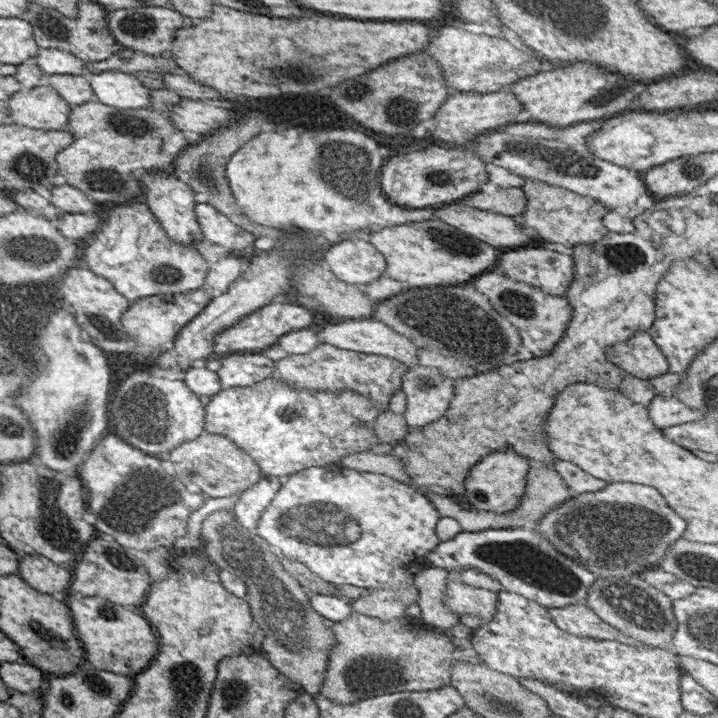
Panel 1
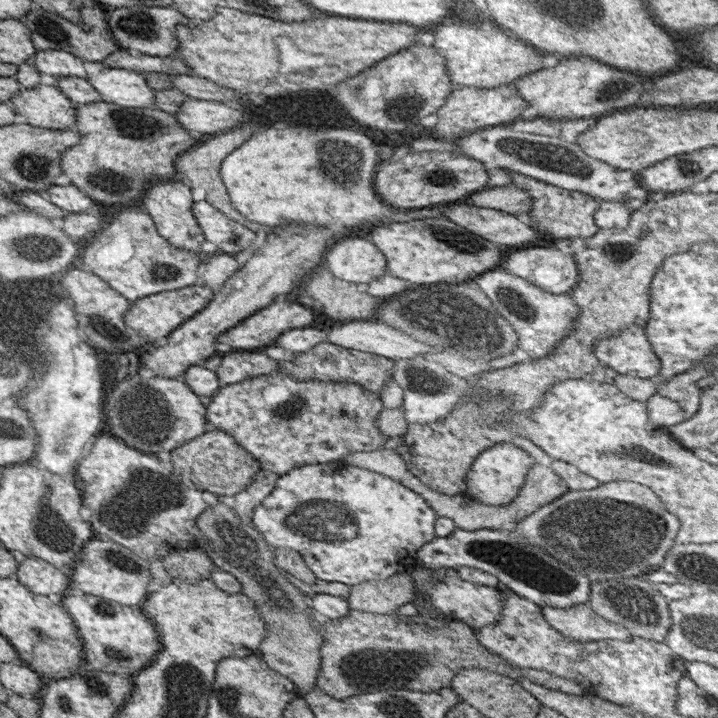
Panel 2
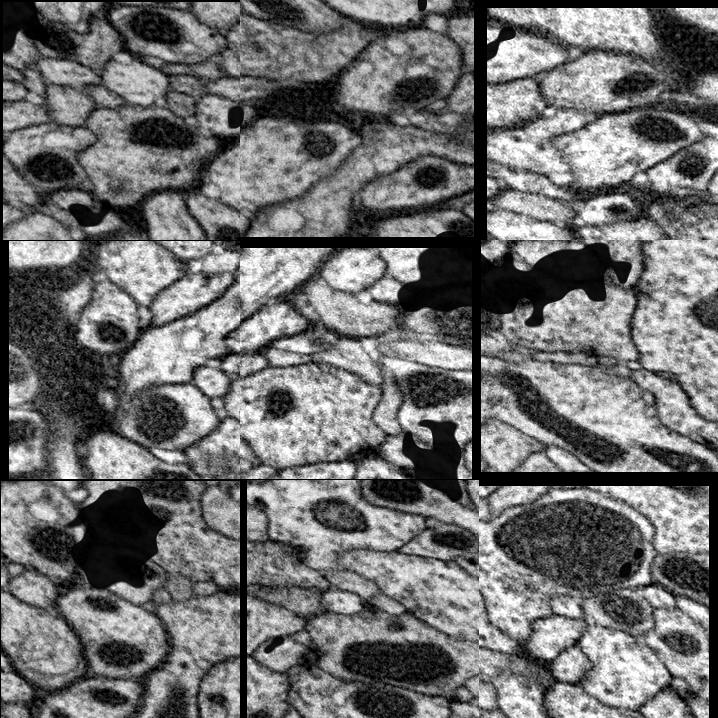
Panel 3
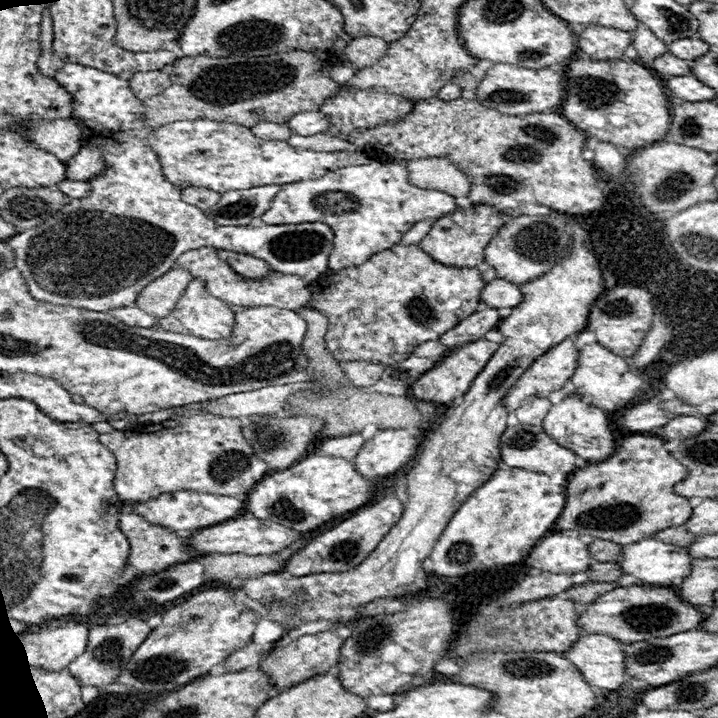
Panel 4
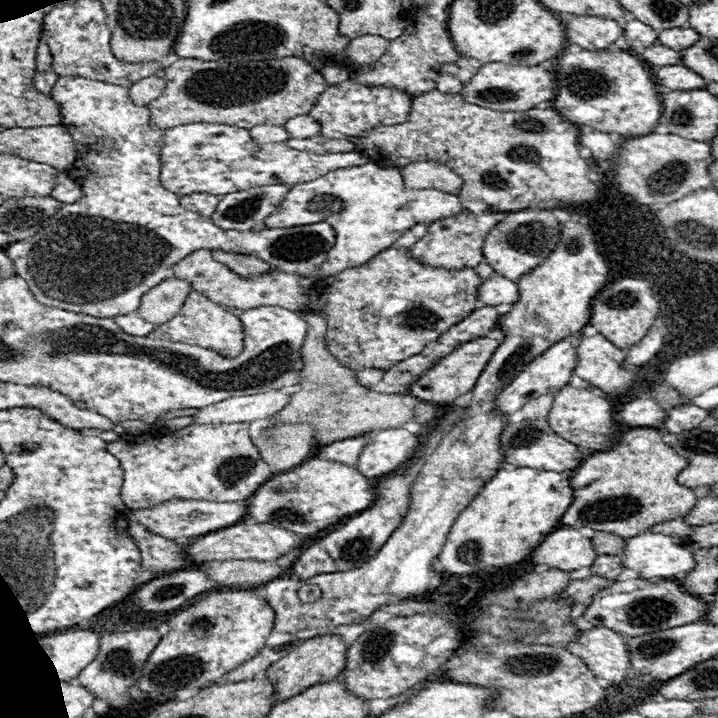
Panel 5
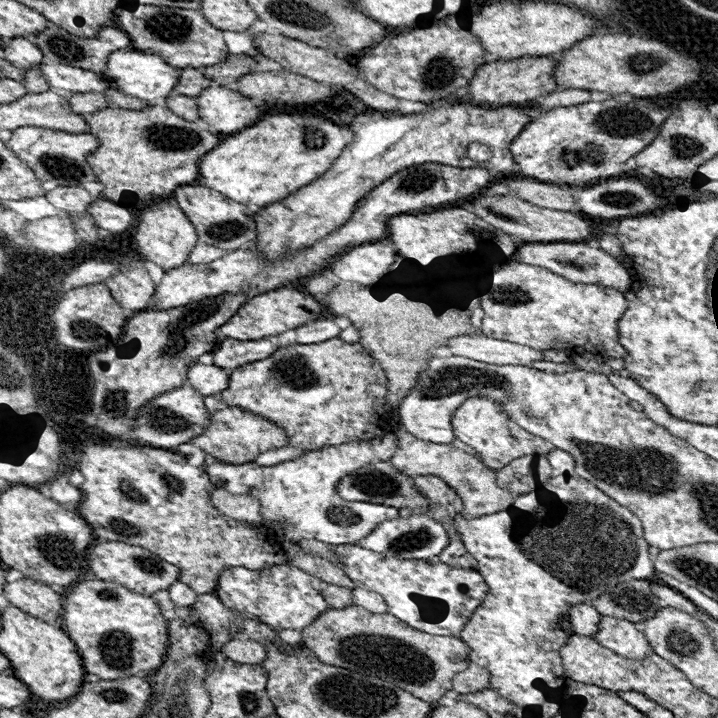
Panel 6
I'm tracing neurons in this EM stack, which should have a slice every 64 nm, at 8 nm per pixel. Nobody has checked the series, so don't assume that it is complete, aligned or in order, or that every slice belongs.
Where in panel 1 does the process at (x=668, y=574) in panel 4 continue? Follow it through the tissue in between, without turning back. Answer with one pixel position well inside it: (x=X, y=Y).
(x=119, y=90)

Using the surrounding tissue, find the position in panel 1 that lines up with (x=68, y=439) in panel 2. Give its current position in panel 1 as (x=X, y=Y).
(x=68, y=439)

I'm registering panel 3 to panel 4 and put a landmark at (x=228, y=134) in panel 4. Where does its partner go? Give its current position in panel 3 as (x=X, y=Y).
(x=425, y=614)

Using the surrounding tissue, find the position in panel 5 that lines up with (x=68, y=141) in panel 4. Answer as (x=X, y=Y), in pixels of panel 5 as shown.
(x=62, y=149)

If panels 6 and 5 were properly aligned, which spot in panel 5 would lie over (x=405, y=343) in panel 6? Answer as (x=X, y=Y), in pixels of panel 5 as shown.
(x=321, y=389)

